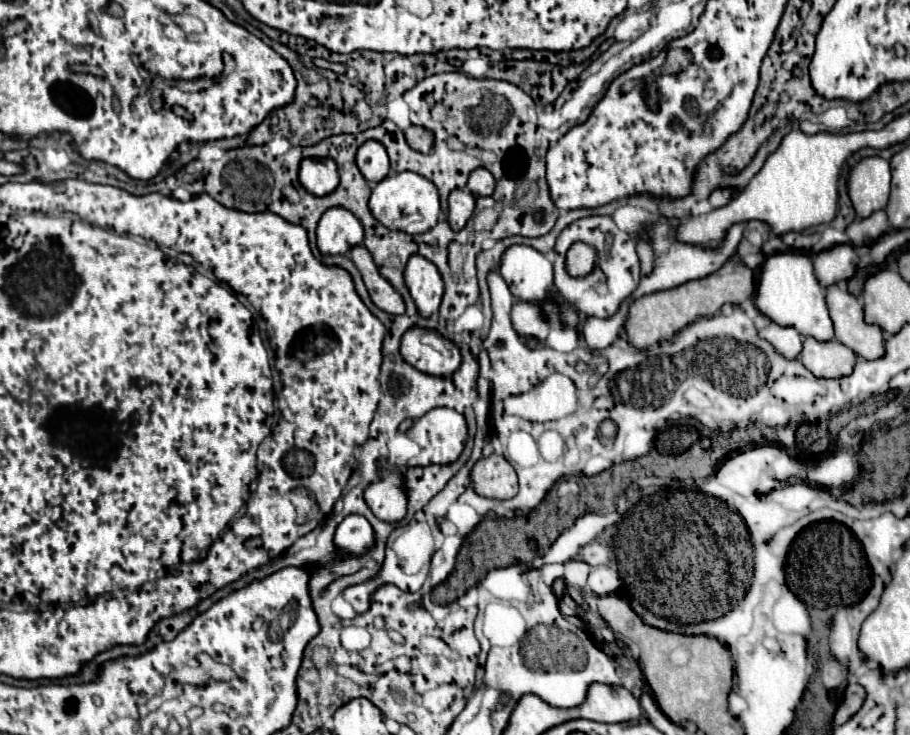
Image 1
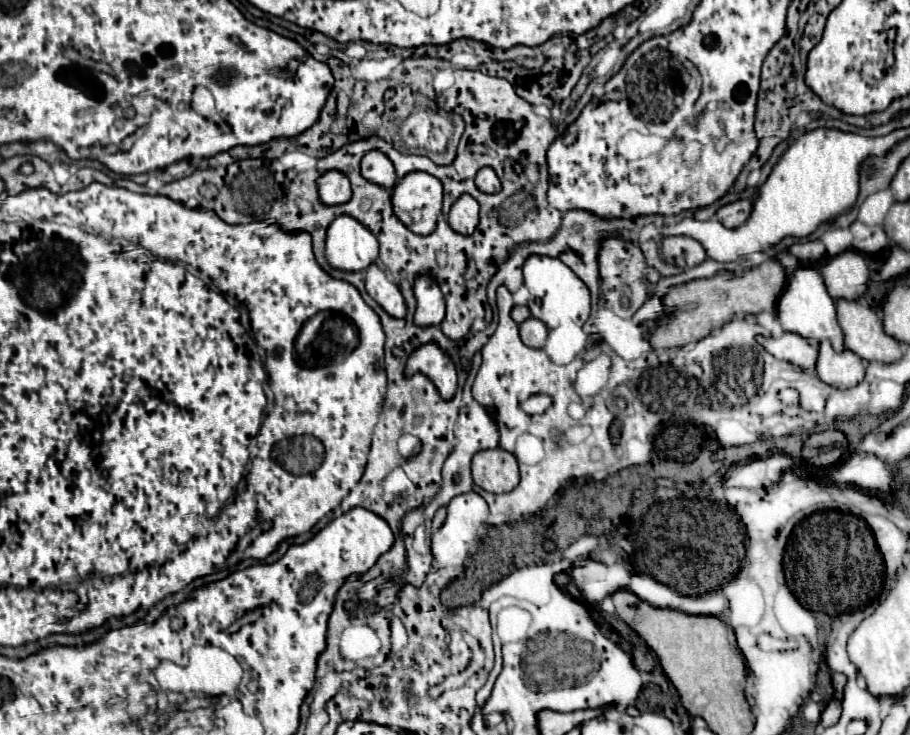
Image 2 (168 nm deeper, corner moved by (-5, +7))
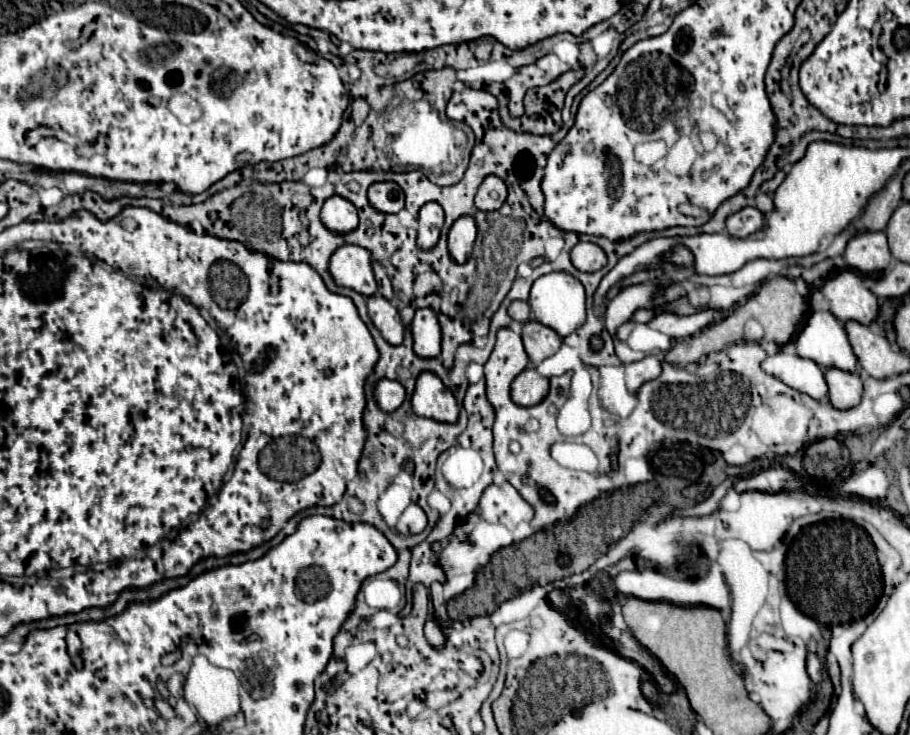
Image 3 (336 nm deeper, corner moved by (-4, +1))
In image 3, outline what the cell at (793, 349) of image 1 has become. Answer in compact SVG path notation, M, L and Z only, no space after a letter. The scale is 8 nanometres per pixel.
M777 352L773 356L767 356L761 362L761 368L767 374L785 382L787 386L813 396L815 400L823 400L827 396L827 384L823 378L823 370L813 360L801 358L797 354Z

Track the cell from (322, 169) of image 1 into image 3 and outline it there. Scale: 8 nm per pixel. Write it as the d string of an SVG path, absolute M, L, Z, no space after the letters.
M337 194L325 200L321 208L321 220L333 232L351 232L359 224L357 208L347 198Z

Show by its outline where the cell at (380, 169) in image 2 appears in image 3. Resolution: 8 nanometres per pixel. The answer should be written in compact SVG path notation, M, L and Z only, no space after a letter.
M373 182L369 186L369 202L379 212L397 214L405 206L405 196L395 182Z

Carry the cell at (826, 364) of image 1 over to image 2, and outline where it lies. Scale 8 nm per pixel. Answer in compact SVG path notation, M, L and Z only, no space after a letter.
M822 342L818 350L816 374L822 382L848 390L862 382L864 364L852 350L844 348L844 352L836 352L828 342Z

